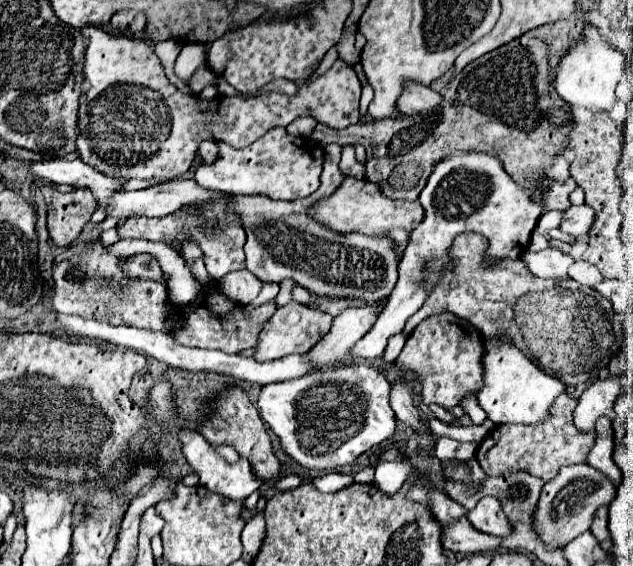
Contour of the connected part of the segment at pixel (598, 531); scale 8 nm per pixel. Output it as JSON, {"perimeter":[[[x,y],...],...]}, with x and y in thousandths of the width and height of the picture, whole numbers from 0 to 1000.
{"perimeter":[[[959,896],[946,899],[940,906],[940,917],[937,917],[937,928],[934,928],[934,942],[946,952],[946,956],[956,956],[965,949],[962,935],[959,935]]]}

